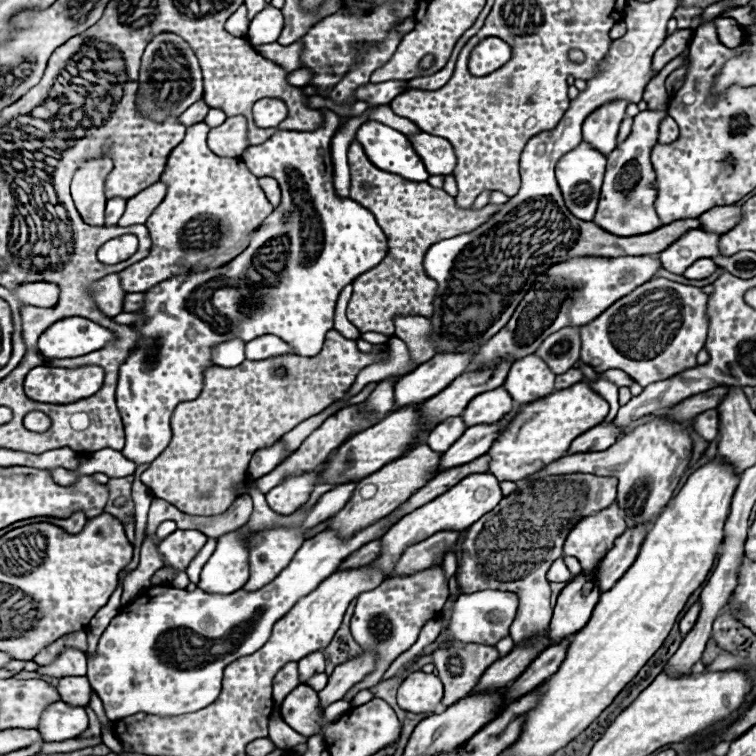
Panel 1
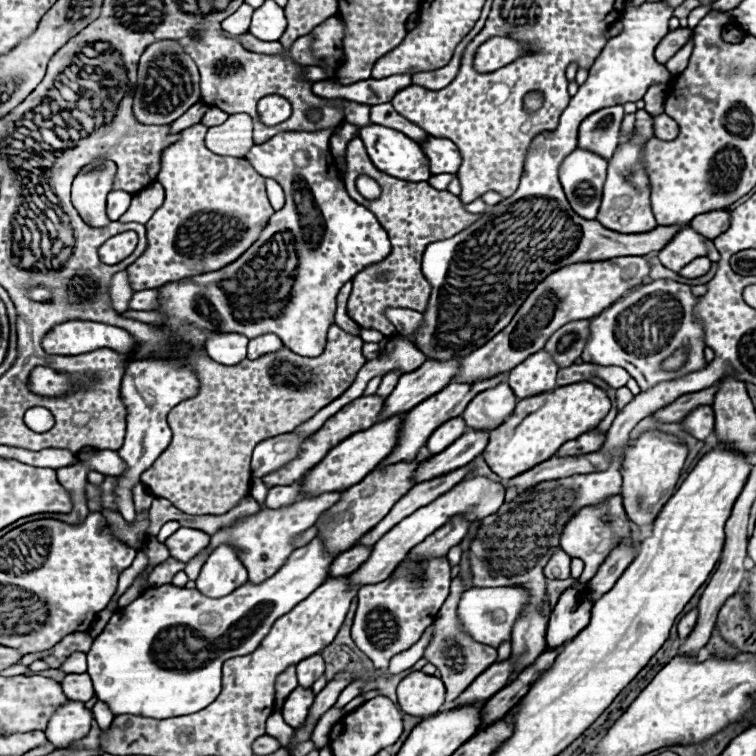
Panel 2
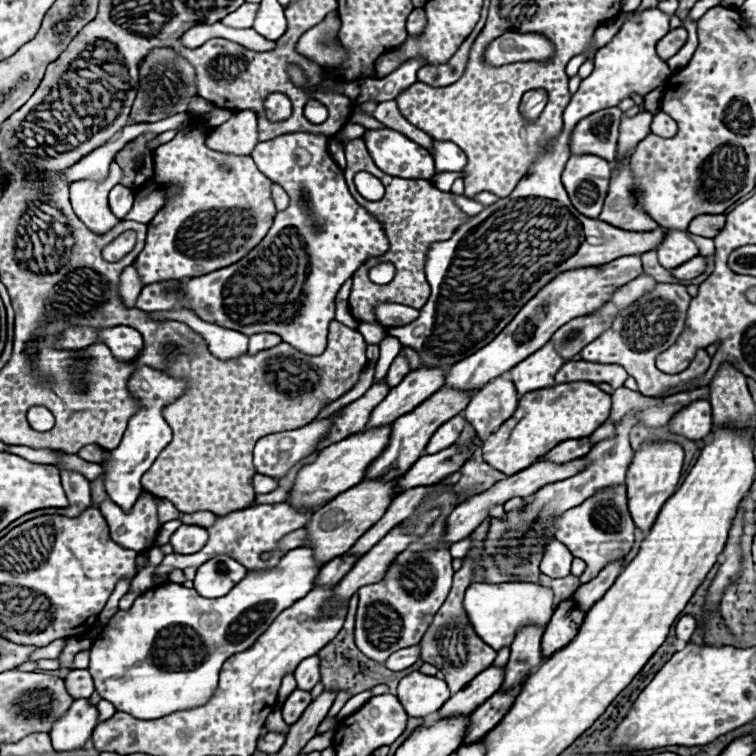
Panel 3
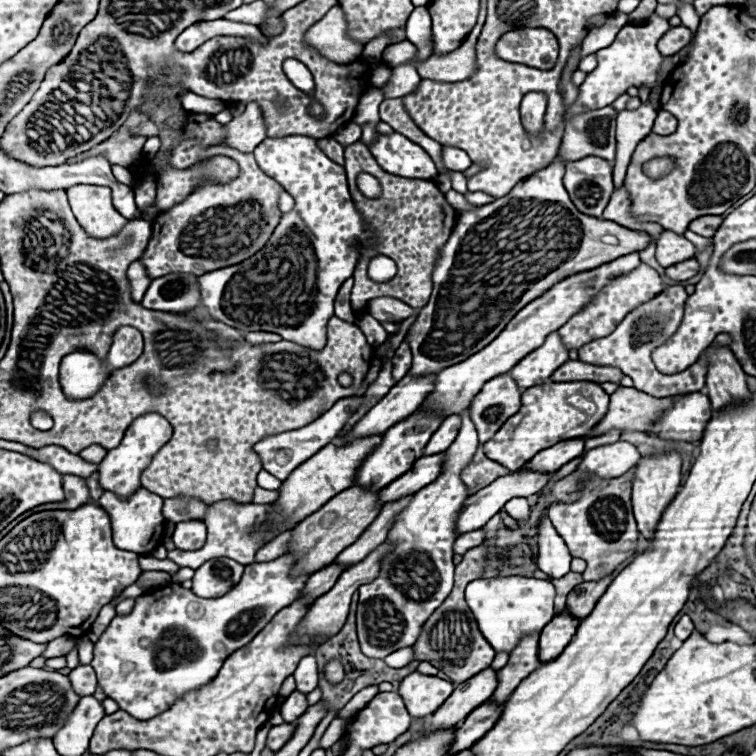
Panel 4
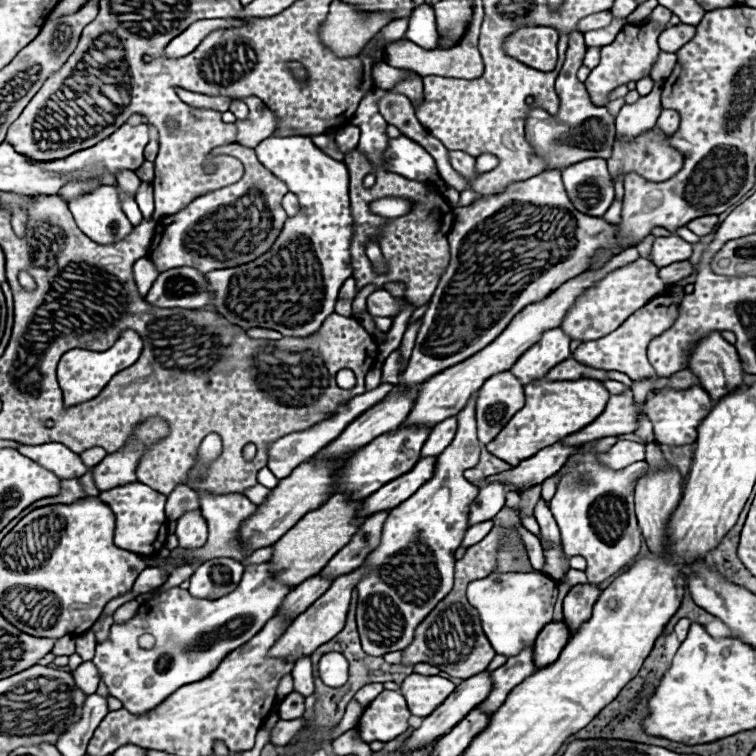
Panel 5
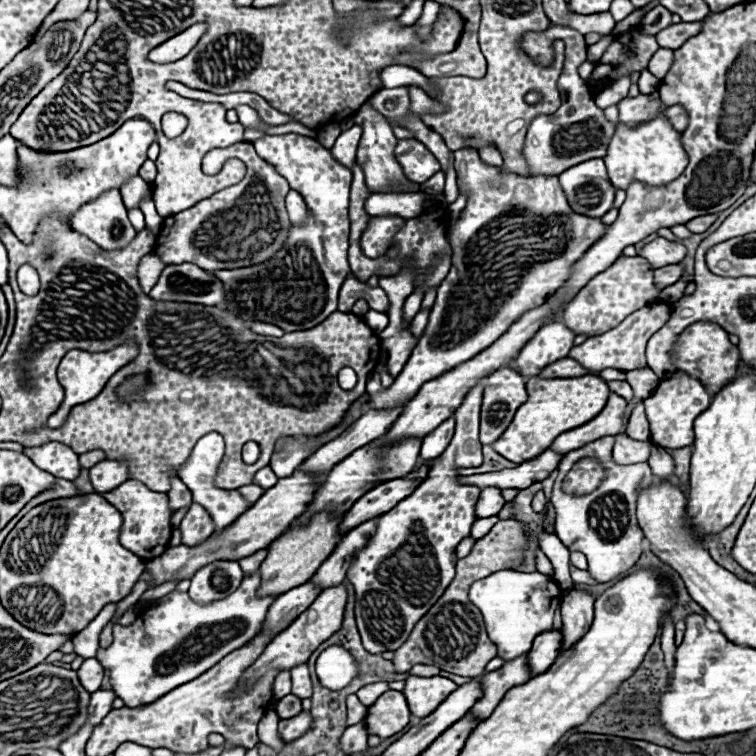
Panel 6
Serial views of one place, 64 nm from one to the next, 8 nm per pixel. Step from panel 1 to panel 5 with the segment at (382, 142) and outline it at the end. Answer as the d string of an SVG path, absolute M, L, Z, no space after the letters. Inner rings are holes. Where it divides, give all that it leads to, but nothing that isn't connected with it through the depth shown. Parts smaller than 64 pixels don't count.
M400 136L392 138L386 150L386 160L392 172L416 180L416 182L430 182L438 176L438 168L434 158L414 140Z

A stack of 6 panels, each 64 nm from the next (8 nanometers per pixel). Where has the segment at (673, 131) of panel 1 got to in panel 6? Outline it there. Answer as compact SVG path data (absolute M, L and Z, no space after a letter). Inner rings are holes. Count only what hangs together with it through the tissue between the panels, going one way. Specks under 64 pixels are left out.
M670 106L670 108L666 110L666 116L668 116L670 124L672 124L678 132L682 132L682 130L688 126L688 112L686 112L686 108L682 108L682 106Z

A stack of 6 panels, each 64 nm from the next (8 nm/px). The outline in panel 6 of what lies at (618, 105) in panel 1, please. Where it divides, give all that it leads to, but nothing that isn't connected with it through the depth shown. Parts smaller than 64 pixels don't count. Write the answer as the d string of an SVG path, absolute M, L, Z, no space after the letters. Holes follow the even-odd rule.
M550 28L550 38L560 39L566 45L566 64L564 72L558 80L558 88L562 92L562 112L558 108L556 114L550 116L538 116L534 118L526 142L524 142L524 160L530 168L532 176L560 176L566 168L580 164L582 160L592 160L592 158L602 158L606 156L606 148L610 142L610 136L614 134L614 124L610 124L604 118L604 110L600 110L594 104L594 96L588 92L586 82L578 76L576 68L587 59L587 45L598 42L602 36L600 34L582 34L570 28Z

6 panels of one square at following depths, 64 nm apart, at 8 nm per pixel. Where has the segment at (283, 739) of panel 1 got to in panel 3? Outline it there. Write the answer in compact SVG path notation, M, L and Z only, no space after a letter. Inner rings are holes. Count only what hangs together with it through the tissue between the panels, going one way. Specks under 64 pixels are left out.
M276 710L276 712L272 712L272 714L268 716L268 720L266 720L266 728L268 728L270 732L274 732L274 730L278 730L278 732L288 732L288 726L286 726L286 722L282 720L280 710Z

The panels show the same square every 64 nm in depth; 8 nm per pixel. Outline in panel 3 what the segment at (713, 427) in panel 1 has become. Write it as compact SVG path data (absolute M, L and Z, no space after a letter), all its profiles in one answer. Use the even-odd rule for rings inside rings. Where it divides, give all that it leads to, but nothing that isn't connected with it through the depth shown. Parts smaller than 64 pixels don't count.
M694 400L686 408L680 408L668 422L672 434L686 436L688 440L702 440L710 434L712 412L708 400Z

